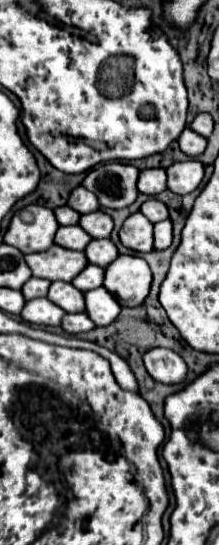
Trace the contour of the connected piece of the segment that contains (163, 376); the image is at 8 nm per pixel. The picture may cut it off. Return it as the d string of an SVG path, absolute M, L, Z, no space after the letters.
M148 349L142 359L154 381L182 383L186 379L186 363L172 349Z

